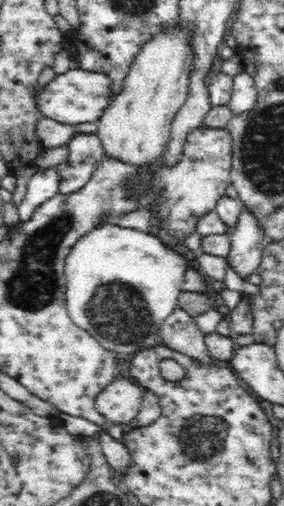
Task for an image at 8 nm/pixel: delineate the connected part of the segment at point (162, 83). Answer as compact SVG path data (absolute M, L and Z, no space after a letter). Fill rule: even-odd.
M174 25L154 36L135 55L130 71L123 79L120 95L115 94L95 123L104 155L140 168L162 156L170 139L174 115L188 97L188 75L192 63L190 45L186 32L180 32Z

